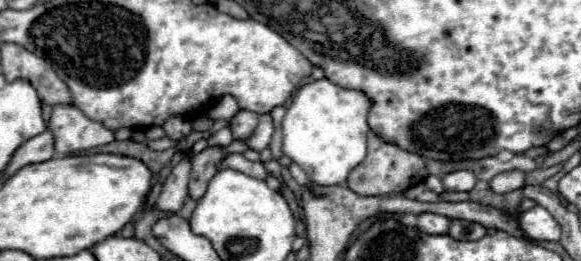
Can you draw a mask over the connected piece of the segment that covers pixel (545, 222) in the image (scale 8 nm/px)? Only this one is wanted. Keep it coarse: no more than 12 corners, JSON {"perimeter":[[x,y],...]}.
{"perimeter":[[543,206],[521,214],[523,232],[537,242],[559,240],[561,226]]}

